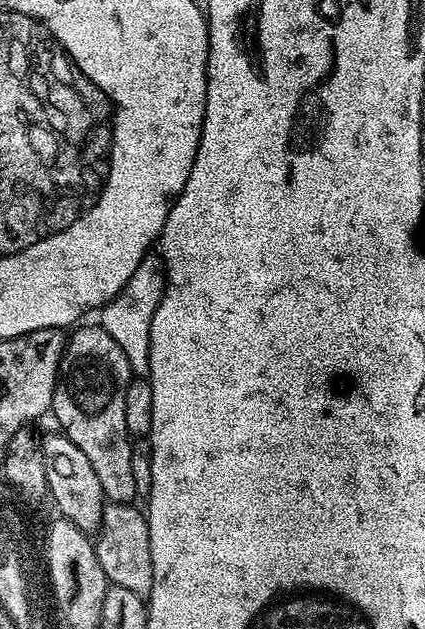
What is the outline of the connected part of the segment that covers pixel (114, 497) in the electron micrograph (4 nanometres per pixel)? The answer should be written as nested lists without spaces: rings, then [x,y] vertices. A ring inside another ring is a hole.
[[[81,324],[76,327],[68,335],[67,341],[65,343],[65,351],[61,353],[61,366],[67,368],[67,366],[77,366],[74,368],[70,374],[62,373],[57,380],[57,387],[53,393],[53,405],[51,407],[52,417],[57,417],[55,420],[58,427],[66,425],[68,427],[69,433],[72,434],[71,440],[76,447],[81,447],[82,450],[85,450],[86,455],[89,455],[89,458],[92,458],[91,468],[95,468],[95,476],[99,476],[99,484],[103,488],[106,499],[110,503],[132,503],[134,499],[138,497],[134,473],[131,472],[131,454],[133,450],[133,442],[131,441],[131,435],[127,430],[126,421],[124,420],[124,397],[127,395],[127,388],[131,381],[131,371],[129,365],[127,364],[127,356],[123,356],[123,348],[119,348],[119,344],[115,344],[115,340],[111,340],[111,336],[107,336],[105,329],[99,324],[93,324],[93,326],[85,326],[86,324]]]

